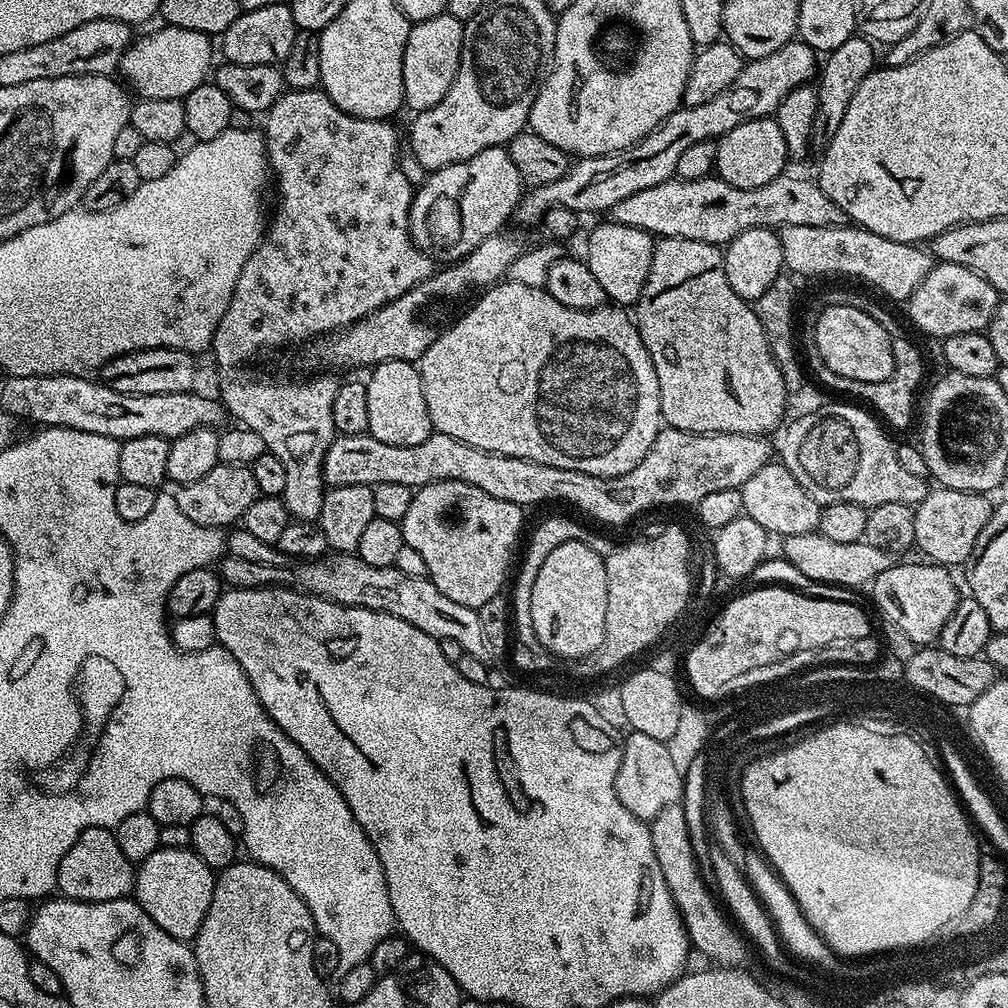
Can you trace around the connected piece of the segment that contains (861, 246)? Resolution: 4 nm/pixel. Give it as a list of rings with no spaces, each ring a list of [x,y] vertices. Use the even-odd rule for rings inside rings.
[[[786,226],[779,229],[778,235],[782,242],[784,267],[789,273],[797,277],[853,276],[900,302],[907,302],[916,293],[922,278],[926,278],[934,267],[934,257],[927,247],[894,242],[859,226]]]

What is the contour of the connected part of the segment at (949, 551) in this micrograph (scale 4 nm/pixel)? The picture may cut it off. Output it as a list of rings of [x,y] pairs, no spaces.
[[[933,487],[926,494],[926,498],[922,498],[922,502],[915,505],[915,547],[921,548],[931,563],[941,566],[967,565],[972,557],[974,542],[978,542],[978,534],[982,534],[982,526],[986,526],[994,507],[993,501],[988,500],[991,499],[982,492]]]

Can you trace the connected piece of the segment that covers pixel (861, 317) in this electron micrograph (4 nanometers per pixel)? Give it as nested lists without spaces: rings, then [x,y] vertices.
[[[830,305],[818,318],[814,338],[822,362],[826,362],[835,374],[852,378],[857,382],[886,382],[894,370],[892,336],[881,321],[870,318],[850,305]]]

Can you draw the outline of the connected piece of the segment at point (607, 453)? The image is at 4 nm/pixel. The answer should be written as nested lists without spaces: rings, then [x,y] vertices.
[[[511,282],[493,284],[477,296],[480,297],[473,302],[472,309],[465,316],[458,317],[441,336],[437,335],[426,354],[418,361],[422,394],[426,398],[426,410],[430,410],[433,429],[442,434],[450,434],[450,438],[458,438],[458,442],[466,442],[466,446],[474,446],[478,450],[486,450],[499,456],[542,462],[542,466],[582,470],[582,474],[594,474],[602,478],[630,474],[630,470],[634,470],[634,466],[638,466],[638,462],[646,458],[646,450],[654,446],[654,438],[662,427],[658,374],[654,374],[654,362],[642,342],[640,331],[636,329],[635,319],[629,313],[627,316],[624,313],[627,311],[620,306],[574,310],[570,306],[562,306],[562,302],[557,302],[543,287],[531,288]]]

